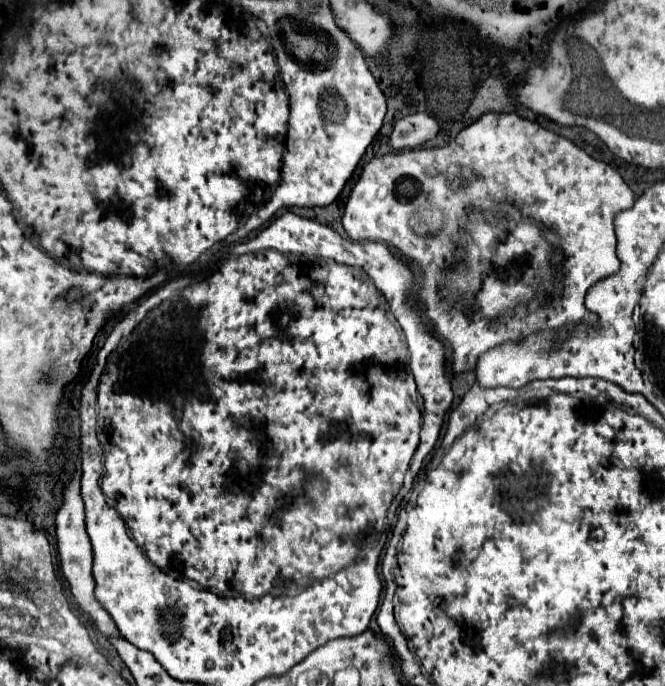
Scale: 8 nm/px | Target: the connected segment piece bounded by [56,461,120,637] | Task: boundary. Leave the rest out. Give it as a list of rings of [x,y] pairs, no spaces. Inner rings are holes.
[[[74,461],[76,465],[76,473],[72,475],[70,483],[66,485],[62,497],[64,497],[64,503],[62,507],[58,509],[56,513],[56,537],[58,537],[58,555],[60,555],[60,567],[62,567],[62,573],[64,577],[68,579],[70,583],[70,589],[72,589],[72,595],[76,597],[78,605],[82,607],[82,611],[86,611],[96,627],[106,635],[106,637],[112,637],[112,635],[120,635],[116,625],[112,623],[112,617],[108,615],[108,611],[98,603],[98,599],[94,597],[94,577],[92,577],[92,547],[90,547],[90,541],[88,541],[88,533],[86,533],[86,527],[84,527],[84,503],[82,503],[82,497],[80,497],[80,461]]]

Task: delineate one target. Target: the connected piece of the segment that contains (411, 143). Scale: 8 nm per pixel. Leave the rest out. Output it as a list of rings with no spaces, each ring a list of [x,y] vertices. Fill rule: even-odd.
[[[414,113],[408,117],[402,117],[390,135],[390,147],[400,151],[400,149],[416,149],[436,137],[440,131],[440,123],[436,117],[428,113]]]

